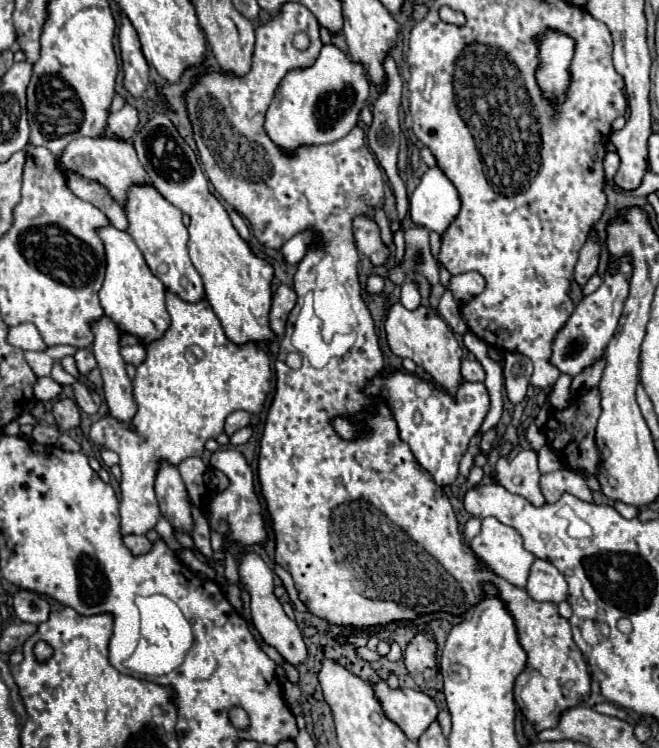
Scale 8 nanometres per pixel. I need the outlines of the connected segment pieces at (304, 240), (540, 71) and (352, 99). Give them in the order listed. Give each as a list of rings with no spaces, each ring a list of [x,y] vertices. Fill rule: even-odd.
[[[298,233],[296,237],[292,237],[290,241],[286,241],[282,247],[280,247],[280,253],[284,257],[286,263],[290,265],[296,265],[302,261],[304,253],[306,253],[306,247],[312,243],[312,235],[310,233]]]
[[[546,29],[546,33],[536,37],[536,45],[540,59],[536,67],[536,83],[548,103],[560,105],[570,87],[570,61],[574,57],[576,41],[566,33]]]
[[[322,45],[320,55],[310,67],[292,69],[280,81],[274,99],[266,111],[266,133],[284,151],[300,145],[332,143],[348,135],[358,123],[358,115],[368,99],[370,83],[362,63],[350,61],[336,45]]]

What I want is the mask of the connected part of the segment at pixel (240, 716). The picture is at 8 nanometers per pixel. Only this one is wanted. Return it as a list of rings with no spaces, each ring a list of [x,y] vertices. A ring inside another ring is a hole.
[[[234,707],[234,709],[232,709],[230,721],[232,721],[232,725],[236,725],[238,729],[246,729],[246,727],[248,727],[248,715],[246,715],[240,707]]]

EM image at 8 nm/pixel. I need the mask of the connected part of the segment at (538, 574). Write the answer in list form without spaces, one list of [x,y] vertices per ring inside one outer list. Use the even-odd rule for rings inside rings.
[[[536,559],[530,567],[530,577],[524,587],[534,601],[560,603],[568,597],[568,585],[564,575],[548,561]]]

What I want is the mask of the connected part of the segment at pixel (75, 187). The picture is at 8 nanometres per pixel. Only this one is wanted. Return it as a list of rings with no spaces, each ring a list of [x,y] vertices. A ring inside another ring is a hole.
[[[74,173],[68,175],[68,181],[70,181],[70,189],[72,189],[74,195],[78,195],[80,199],[96,205],[110,219],[110,223],[116,225],[116,229],[124,229],[126,231],[128,221],[124,217],[122,207],[110,197],[110,193],[100,183],[88,181],[88,179],[84,179],[80,175],[74,175]]]

